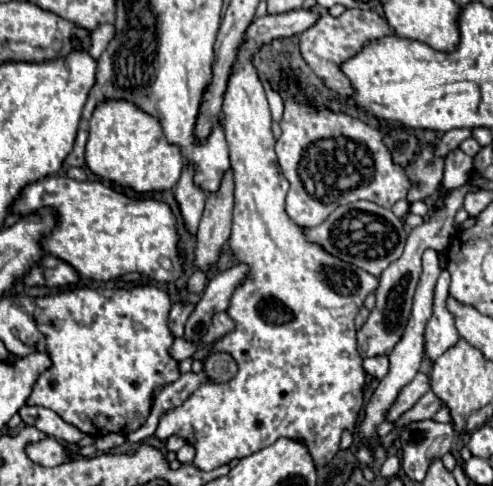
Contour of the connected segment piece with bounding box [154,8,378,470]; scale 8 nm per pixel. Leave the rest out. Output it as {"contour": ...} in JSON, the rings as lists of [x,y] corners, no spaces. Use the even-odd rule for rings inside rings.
{"contour":[[[304,8],[256,18],[246,32],[248,38],[240,48],[238,62],[234,64],[234,72],[224,94],[224,134],[234,172],[234,218],[230,254],[236,264],[248,264],[248,276],[244,278],[244,284],[240,284],[232,294],[230,306],[226,310],[234,322],[234,330],[216,340],[212,352],[228,352],[236,360],[238,372],[224,384],[216,384],[212,378],[208,378],[188,400],[184,400],[182,406],[164,412],[154,432],[158,440],[166,440],[176,434],[192,444],[196,448],[194,464],[200,470],[214,470],[234,458],[250,456],[274,444],[278,438],[292,438],[306,444],[316,468],[326,466],[340,448],[342,432],[356,430],[358,416],[364,406],[362,388],[366,372],[356,350],[354,318],[358,314],[358,308],[364,304],[364,298],[378,286],[378,278],[324,252],[320,244],[312,244],[310,240],[306,240],[304,228],[288,220],[288,212],[284,212],[284,200],[290,184],[276,164],[276,140],[272,136],[272,118],[266,92],[250,62],[250,56],[260,48],[260,44],[274,38],[302,34],[312,24],[316,24],[318,18],[318,12]]]}

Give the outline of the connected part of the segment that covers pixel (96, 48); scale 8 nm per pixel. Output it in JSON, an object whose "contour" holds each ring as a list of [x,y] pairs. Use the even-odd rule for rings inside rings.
{"contour":[[[102,24],[92,32],[92,46],[90,46],[90,54],[92,58],[100,58],[100,54],[104,52],[106,44],[110,42],[110,38],[114,36],[114,26],[112,24]]]}

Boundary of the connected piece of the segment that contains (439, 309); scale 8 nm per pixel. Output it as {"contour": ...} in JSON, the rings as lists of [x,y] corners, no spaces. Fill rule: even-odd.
{"contour":[[[442,270],[436,288],[434,288],[434,312],[426,324],[426,344],[424,350],[430,356],[430,360],[436,360],[438,356],[442,356],[448,348],[452,348],[456,344],[456,340],[460,340],[460,334],[456,332],[452,314],[448,312],[448,284],[450,284],[450,274],[446,270]]]}

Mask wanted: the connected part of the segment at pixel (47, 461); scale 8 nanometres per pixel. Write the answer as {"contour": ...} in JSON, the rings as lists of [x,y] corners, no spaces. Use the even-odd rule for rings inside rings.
{"contour":[[[46,436],[40,442],[26,444],[24,450],[26,450],[28,458],[40,466],[58,466],[58,464],[64,464],[68,460],[64,446],[60,446],[60,442],[50,438],[50,436]]]}

